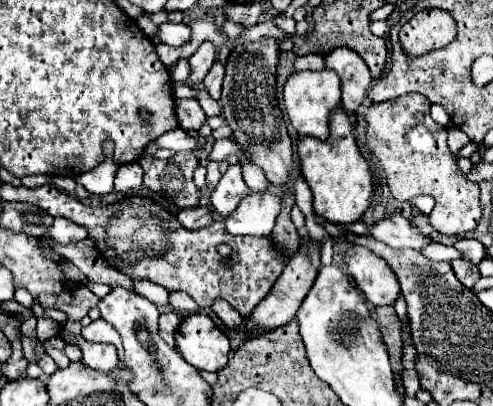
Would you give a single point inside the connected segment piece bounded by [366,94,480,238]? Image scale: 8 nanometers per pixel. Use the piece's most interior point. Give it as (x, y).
(411, 147)

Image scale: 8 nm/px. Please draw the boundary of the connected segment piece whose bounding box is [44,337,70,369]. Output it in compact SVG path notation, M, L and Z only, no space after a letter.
M52 337L44 342L44 350L48 356L52 356L52 360L56 362L60 369L68 367L68 358L64 356L65 342L61 342L61 338Z

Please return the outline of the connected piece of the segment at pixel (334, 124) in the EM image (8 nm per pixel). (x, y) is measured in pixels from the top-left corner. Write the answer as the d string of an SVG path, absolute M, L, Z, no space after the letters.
M336 108L332 110L328 120L330 120L330 136L326 140L316 140L308 136L300 138L298 156L302 164L302 176L314 194L314 212L326 218L328 222L340 226L362 218L362 214L370 206L374 186L370 166L356 146L350 116L342 108Z

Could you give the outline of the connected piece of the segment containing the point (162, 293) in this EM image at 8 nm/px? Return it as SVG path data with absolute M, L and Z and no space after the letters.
M134 280L134 290L138 294L142 294L144 298L148 298L150 302L154 302L156 306L166 306L168 304L168 290L160 288L158 284L152 284L148 280Z

